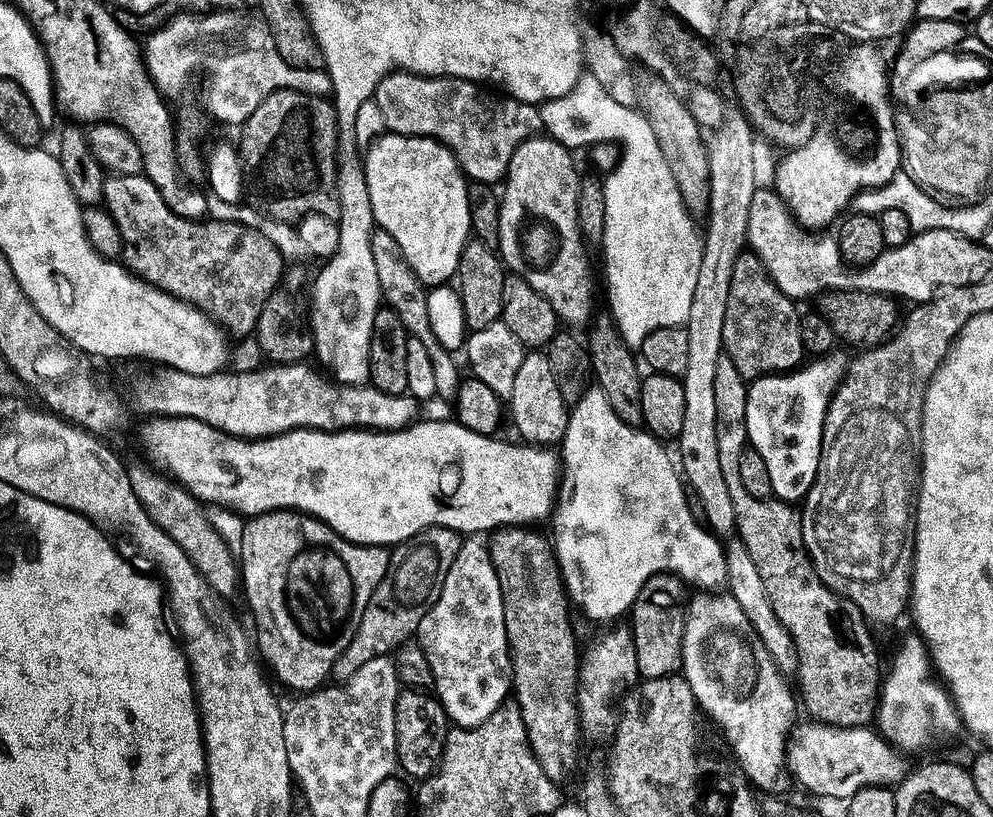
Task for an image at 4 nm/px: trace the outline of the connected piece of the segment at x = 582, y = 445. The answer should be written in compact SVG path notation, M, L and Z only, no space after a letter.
M589 387L575 401L563 448L562 479L554 513L554 547L567 596L575 607L577 604L592 620L616 622L619 616L627 617L631 613L638 594L642 594L646 582L655 576L678 576L685 585L700 588L696 590L720 590L727 585L725 545L694 518L688 505L690 496L673 453L671 456L651 432L622 422L600 387Z

